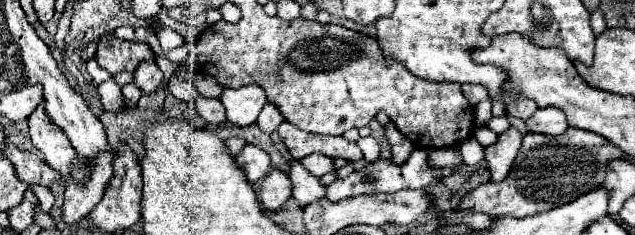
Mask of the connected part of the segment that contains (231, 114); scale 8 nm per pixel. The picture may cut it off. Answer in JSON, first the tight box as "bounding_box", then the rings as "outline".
{"bounding_box":[220,85,266,127],"outline":[[[246,85],[240,89],[224,89],[220,101],[226,107],[226,119],[232,125],[248,127],[256,123],[256,117],[266,103],[266,93],[258,85]]]}

